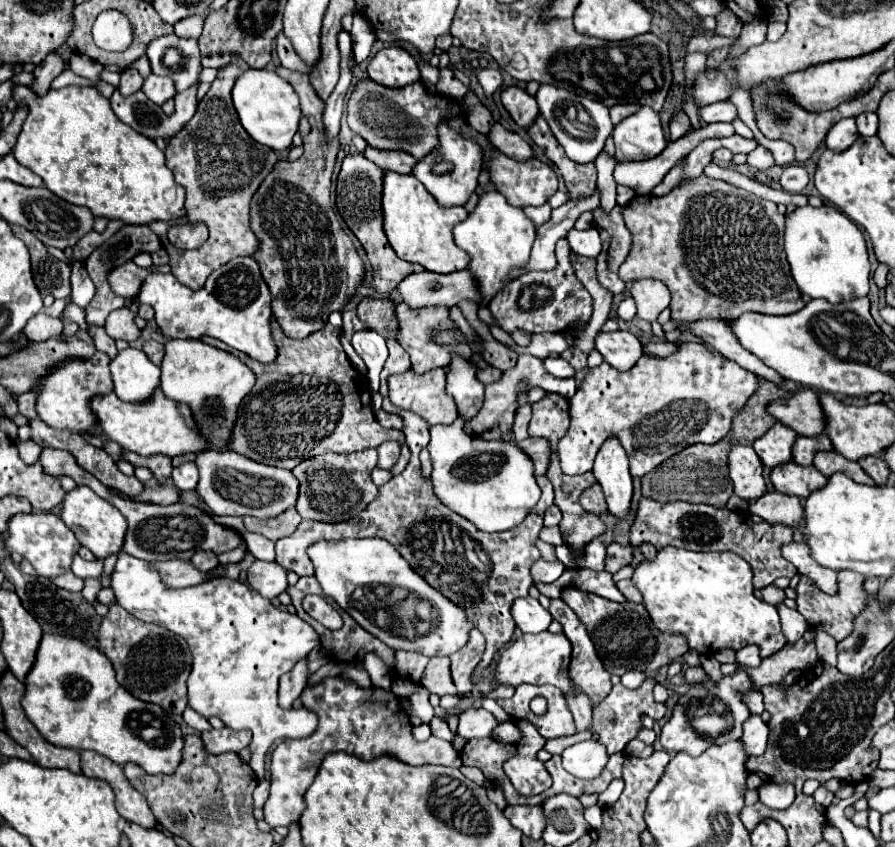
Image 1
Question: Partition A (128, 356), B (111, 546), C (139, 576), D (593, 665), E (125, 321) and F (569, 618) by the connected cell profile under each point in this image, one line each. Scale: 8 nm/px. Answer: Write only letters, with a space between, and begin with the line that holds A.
A
B
C
D F
E

